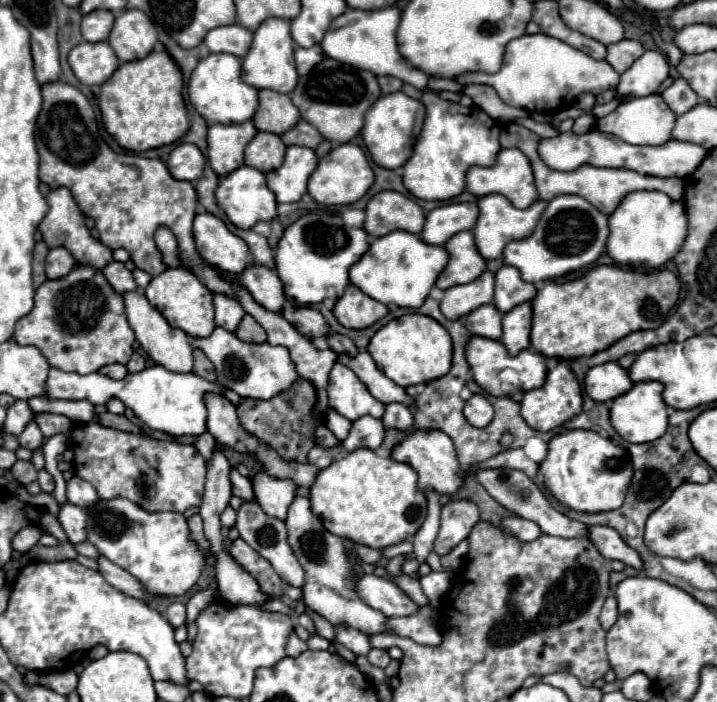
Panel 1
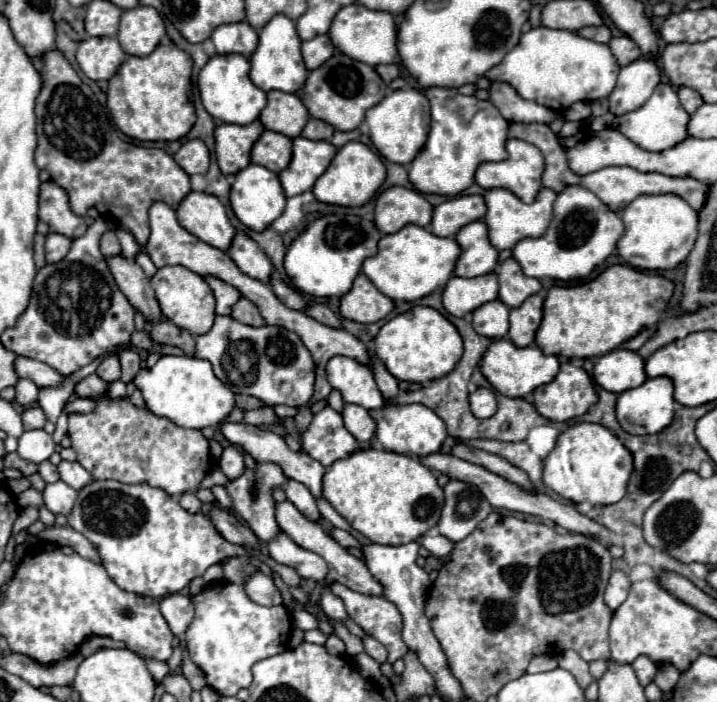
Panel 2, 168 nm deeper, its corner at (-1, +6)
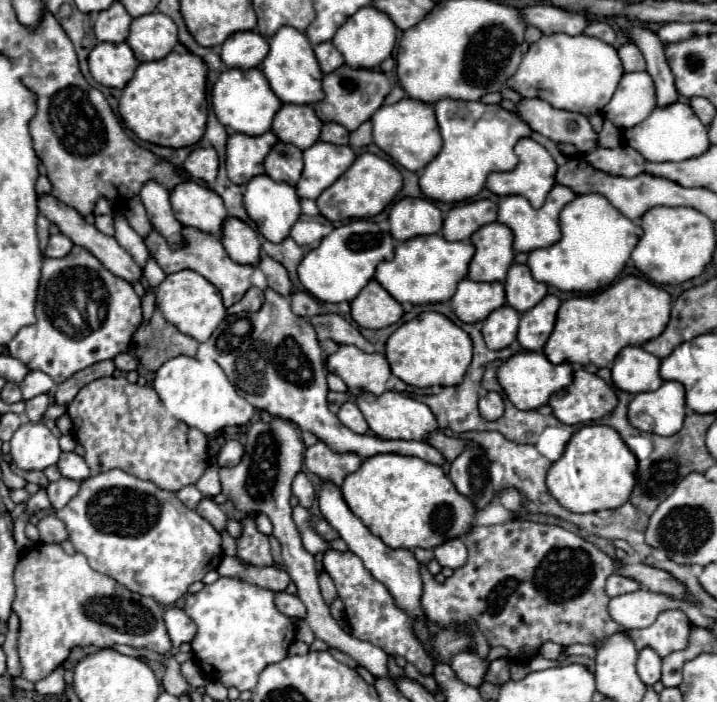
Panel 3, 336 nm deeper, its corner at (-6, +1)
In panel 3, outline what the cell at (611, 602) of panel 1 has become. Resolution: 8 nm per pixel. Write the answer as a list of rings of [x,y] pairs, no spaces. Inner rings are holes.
[[[620,573],[610,575],[610,579],[606,583],[608,597],[620,597],[620,595],[626,595],[626,593],[632,593],[632,591],[638,591],[638,589],[640,589],[638,581],[630,579],[630,577],[624,577]]]

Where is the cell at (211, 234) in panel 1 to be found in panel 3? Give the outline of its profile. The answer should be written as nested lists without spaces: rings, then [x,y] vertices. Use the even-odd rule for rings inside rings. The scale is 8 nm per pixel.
[[[186,181],[174,187],[174,191],[170,193],[170,203],[174,217],[184,227],[194,227],[216,237],[222,233],[228,211],[212,189],[202,187],[196,181]]]

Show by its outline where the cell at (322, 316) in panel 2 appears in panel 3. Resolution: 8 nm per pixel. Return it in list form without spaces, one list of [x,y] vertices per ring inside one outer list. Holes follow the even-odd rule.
[[[294,293],[294,295],[290,295],[290,307],[292,307],[292,313],[296,313],[300,317],[306,317],[306,319],[324,313],[320,303],[310,293]]]

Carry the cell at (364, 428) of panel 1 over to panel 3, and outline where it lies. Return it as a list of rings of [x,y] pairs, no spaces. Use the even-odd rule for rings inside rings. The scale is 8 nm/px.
[[[352,399],[346,401],[346,403],[340,407],[338,419],[340,419],[348,429],[352,429],[352,431],[358,433],[358,435],[368,433],[368,423],[366,423],[362,411],[358,409],[358,405],[356,405]]]

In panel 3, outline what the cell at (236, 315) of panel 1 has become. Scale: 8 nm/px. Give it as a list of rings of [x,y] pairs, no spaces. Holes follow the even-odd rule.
[[[184,227],[184,235],[186,235],[186,239],[190,239],[190,247],[184,247],[182,251],[170,251],[170,247],[166,247],[166,239],[162,239],[162,235],[158,235],[158,231],[152,231],[146,237],[146,247],[148,247],[150,255],[158,261],[158,265],[162,267],[162,271],[166,275],[170,275],[170,273],[176,273],[176,271],[182,271],[182,269],[192,269],[192,271],[200,273],[204,279],[208,279],[220,291],[226,309],[232,307],[236,301],[240,301],[242,295],[252,287],[250,275],[252,275],[254,267],[234,263],[226,255],[220,239],[214,237],[214,235],[206,235],[206,233],[190,229],[190,227]]]

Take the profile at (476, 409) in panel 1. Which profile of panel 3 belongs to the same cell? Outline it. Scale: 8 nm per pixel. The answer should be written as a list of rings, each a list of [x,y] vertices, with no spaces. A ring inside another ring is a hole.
[[[488,393],[486,397],[482,397],[478,401],[478,409],[480,409],[480,415],[486,419],[486,421],[494,421],[494,419],[500,419],[502,413],[504,413],[504,401],[498,393]]]

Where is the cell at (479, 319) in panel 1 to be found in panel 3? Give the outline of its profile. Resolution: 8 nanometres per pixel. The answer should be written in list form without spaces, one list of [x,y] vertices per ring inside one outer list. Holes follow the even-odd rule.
[[[504,305],[496,311],[492,311],[484,323],[482,323],[482,335],[490,349],[504,349],[516,339],[520,313],[512,307]]]

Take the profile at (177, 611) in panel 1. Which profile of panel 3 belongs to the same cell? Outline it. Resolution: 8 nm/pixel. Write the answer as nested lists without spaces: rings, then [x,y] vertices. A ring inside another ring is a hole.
[[[170,607],[164,613],[168,635],[174,643],[174,647],[180,647],[182,643],[188,643],[196,635],[196,623],[188,617],[188,613],[180,607]]]

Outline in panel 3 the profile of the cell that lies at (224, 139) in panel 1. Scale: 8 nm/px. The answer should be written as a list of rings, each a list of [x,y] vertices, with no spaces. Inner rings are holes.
[[[266,131],[258,137],[234,133],[226,143],[226,171],[232,183],[248,183],[254,175],[262,175],[262,159],[268,155],[270,147],[278,141],[272,131]]]

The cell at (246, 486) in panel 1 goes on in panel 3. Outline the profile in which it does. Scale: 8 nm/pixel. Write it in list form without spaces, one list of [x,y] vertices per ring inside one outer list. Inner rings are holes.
[[[226,441],[226,445],[218,453],[218,465],[220,467],[234,467],[242,461],[244,457],[244,447],[240,441]]]

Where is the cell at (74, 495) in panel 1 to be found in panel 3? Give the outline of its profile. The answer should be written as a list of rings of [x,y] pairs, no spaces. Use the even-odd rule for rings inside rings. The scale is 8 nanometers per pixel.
[[[62,453],[60,461],[58,461],[58,469],[66,479],[72,479],[78,483],[82,483],[84,479],[90,477],[90,469],[88,469],[86,461],[76,453]]]

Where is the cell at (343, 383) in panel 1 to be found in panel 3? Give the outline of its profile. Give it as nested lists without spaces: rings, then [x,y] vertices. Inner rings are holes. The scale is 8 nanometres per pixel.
[[[340,345],[340,349],[328,357],[326,367],[348,385],[352,395],[372,393],[374,397],[380,397],[386,391],[384,385],[388,377],[392,375],[382,353],[370,355],[350,345]]]

